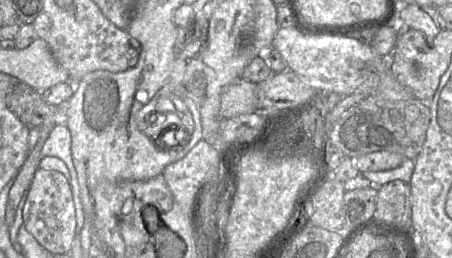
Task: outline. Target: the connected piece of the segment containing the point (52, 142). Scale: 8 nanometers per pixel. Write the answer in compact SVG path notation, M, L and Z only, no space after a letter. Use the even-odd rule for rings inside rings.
M66 124L55 125L41 148L41 157L55 156L66 164L76 209L76 233L80 234L84 225L83 200L72 159L71 141L71 133Z

